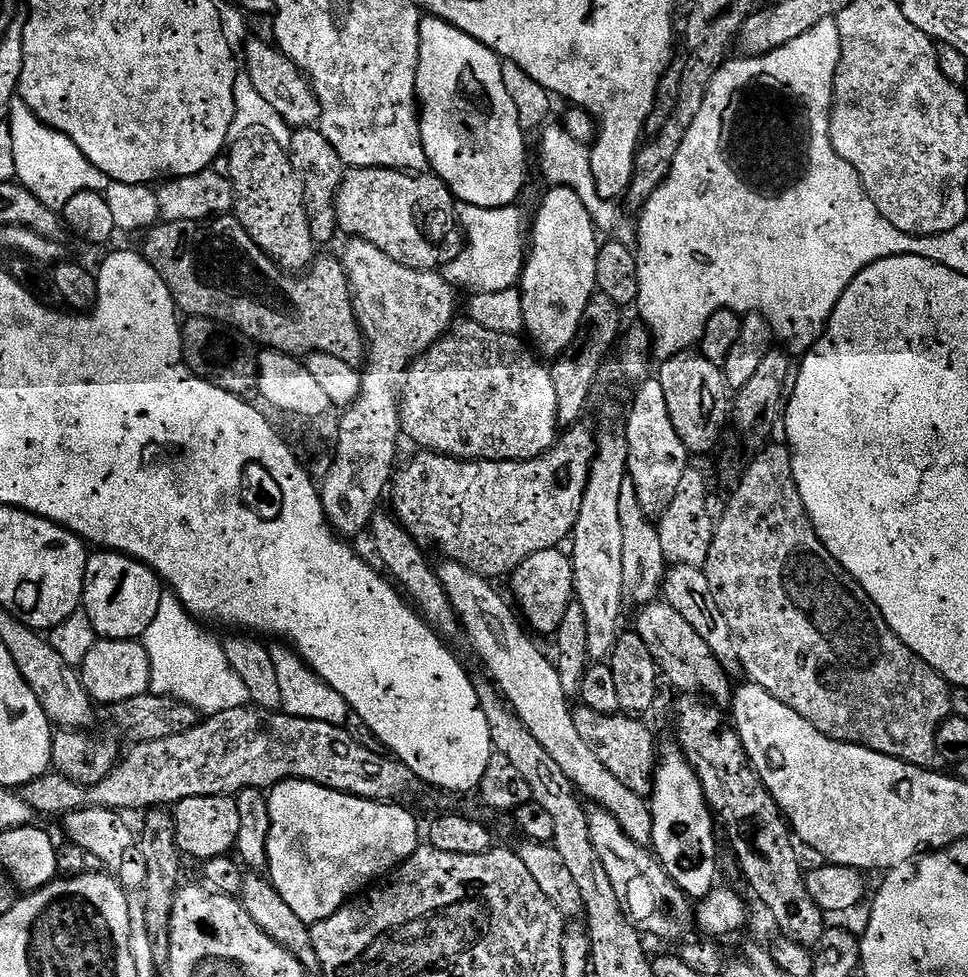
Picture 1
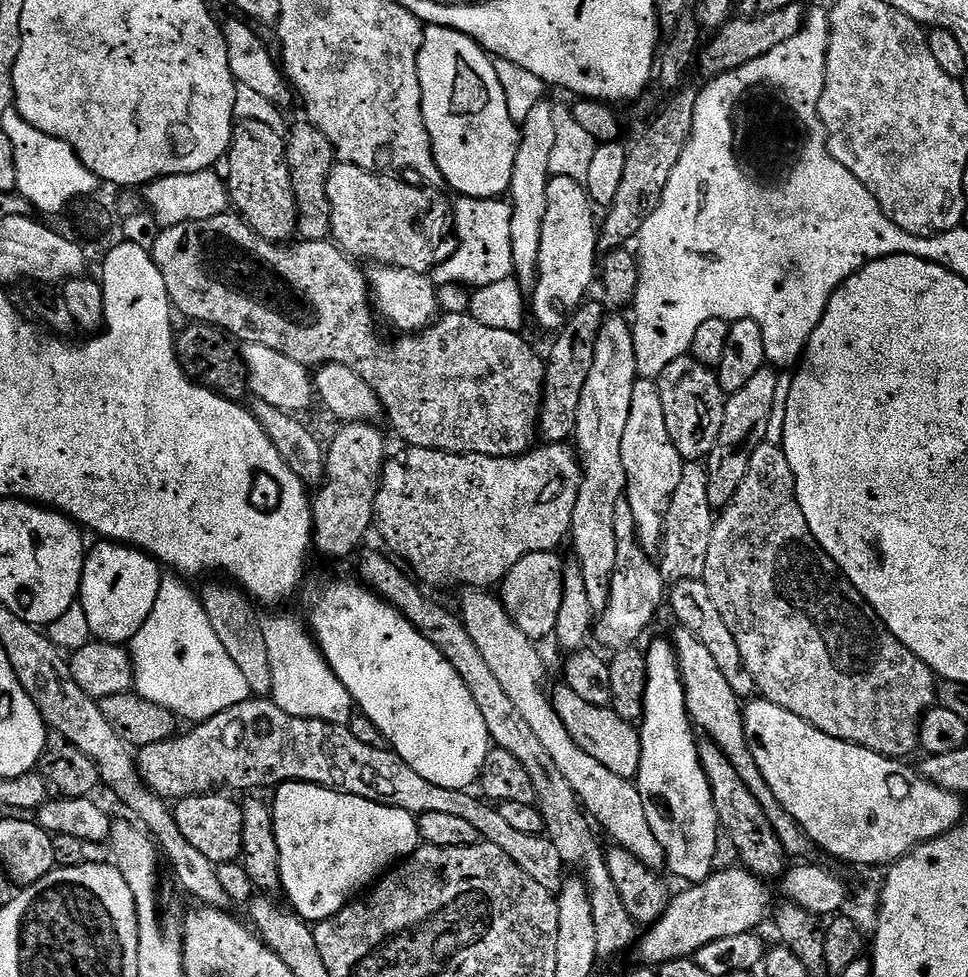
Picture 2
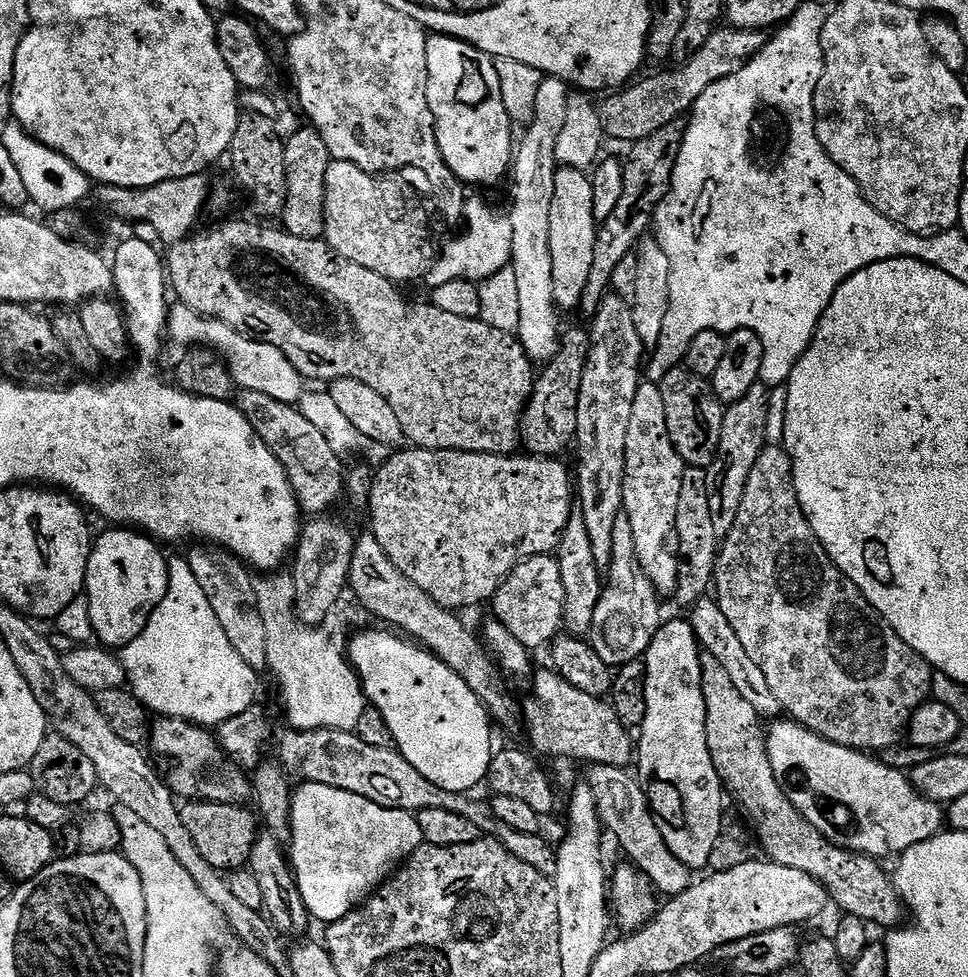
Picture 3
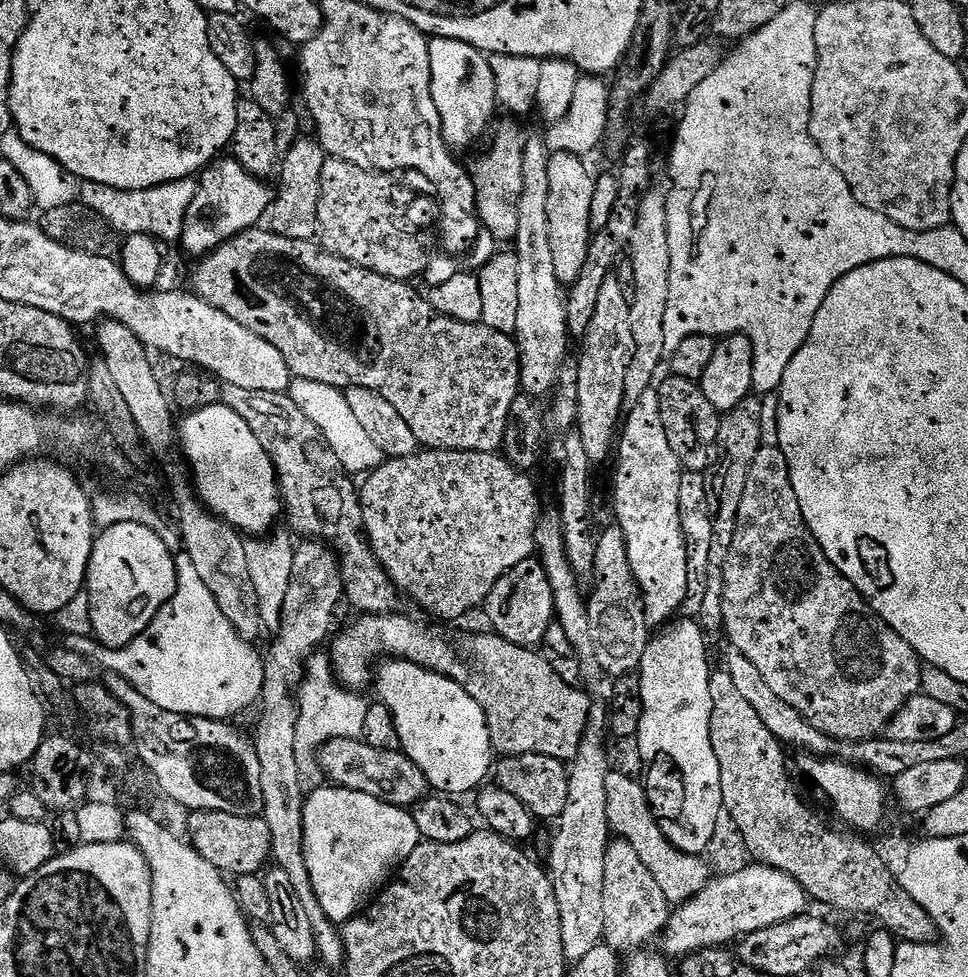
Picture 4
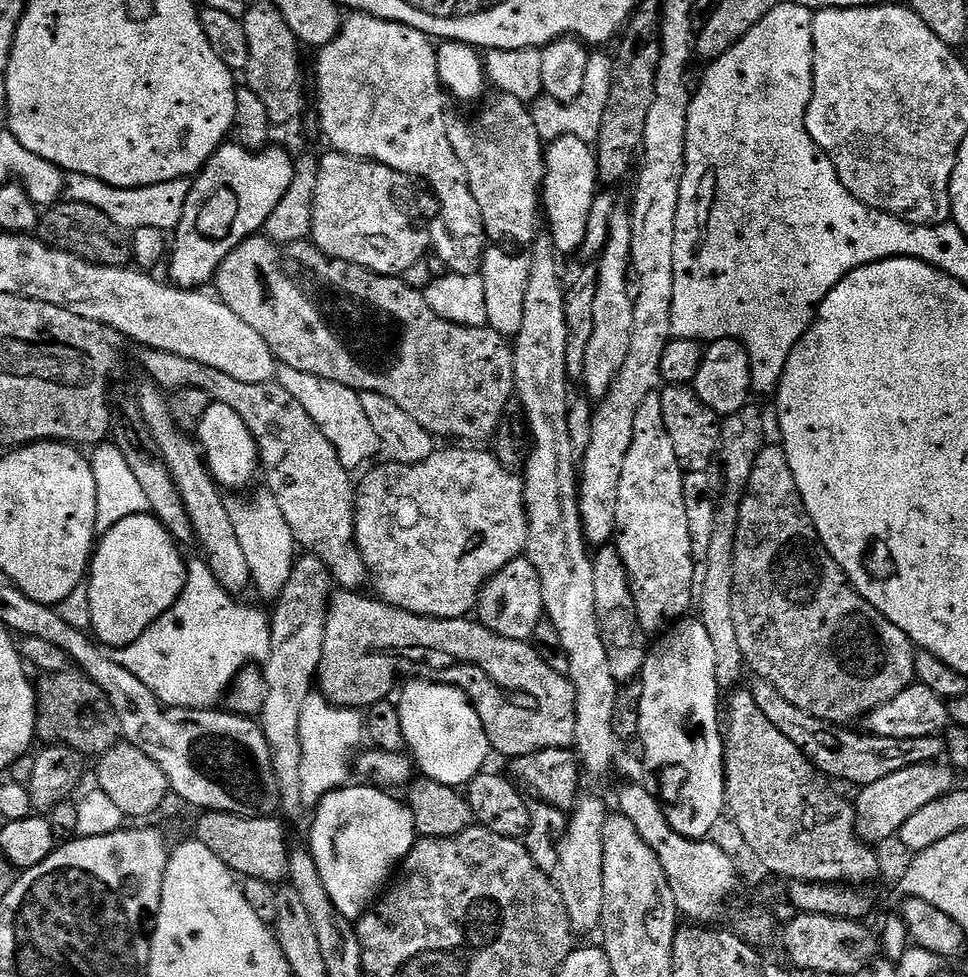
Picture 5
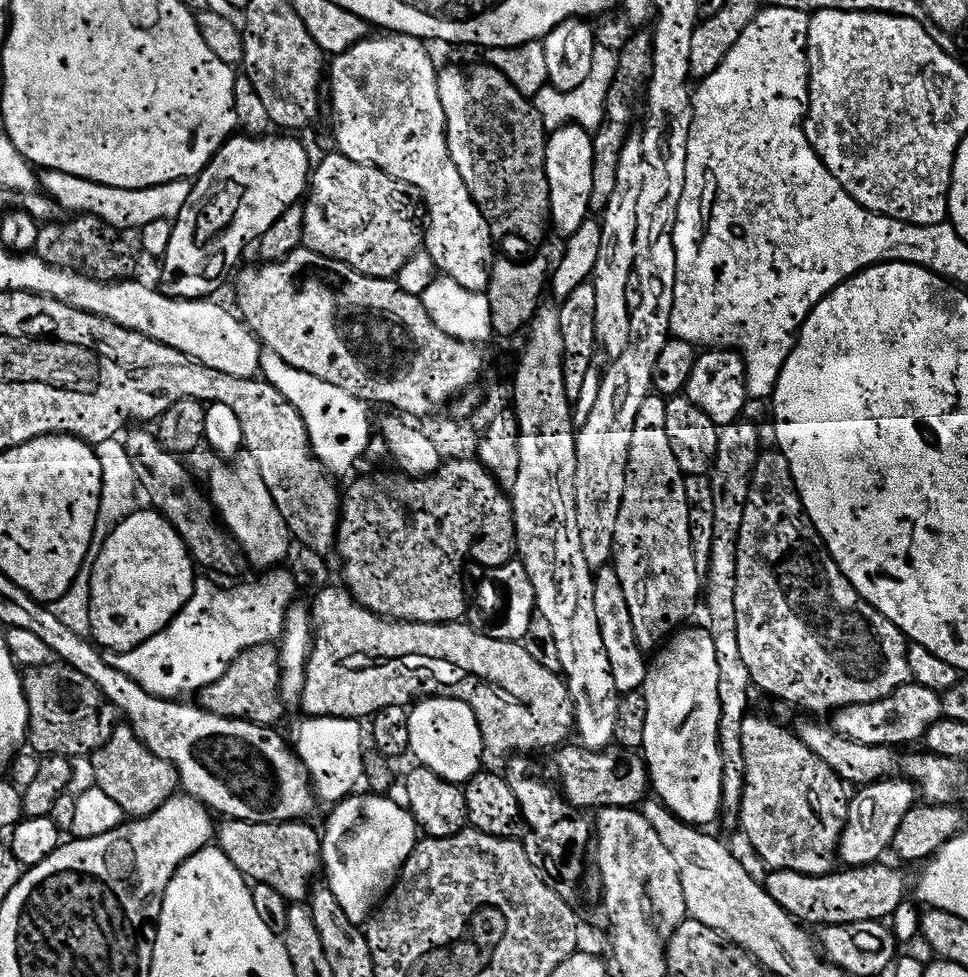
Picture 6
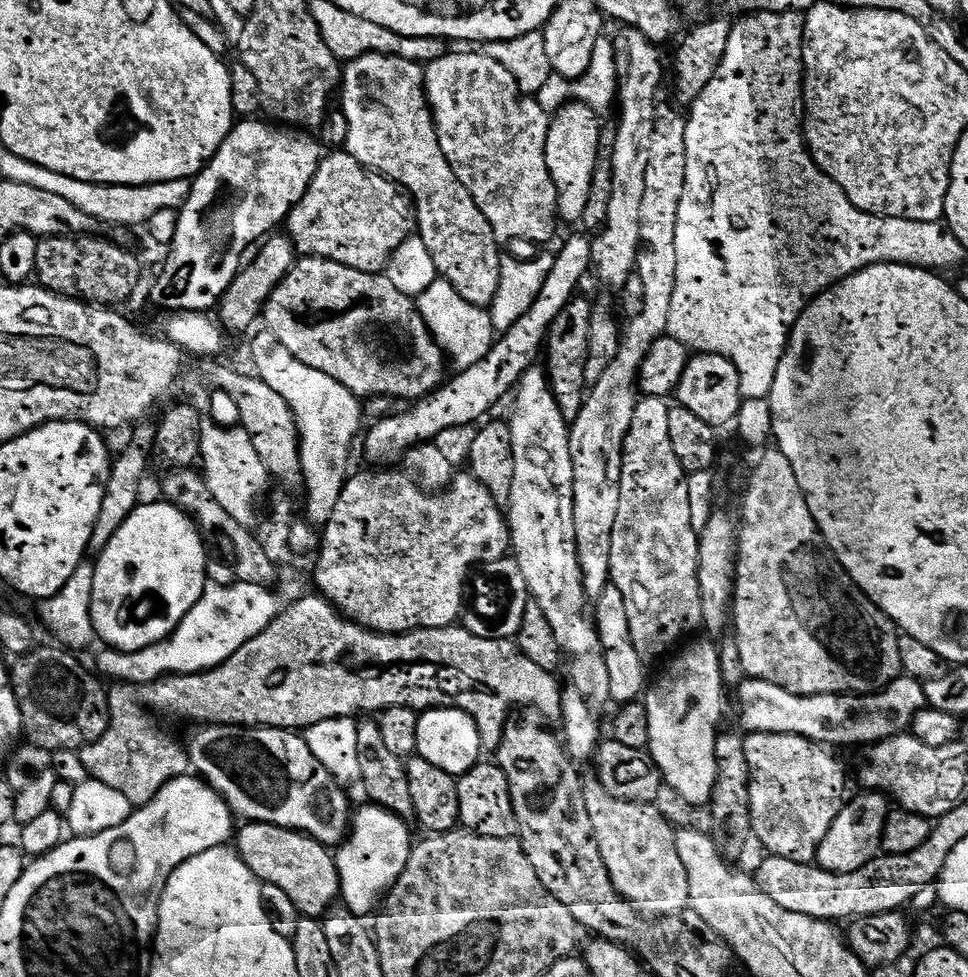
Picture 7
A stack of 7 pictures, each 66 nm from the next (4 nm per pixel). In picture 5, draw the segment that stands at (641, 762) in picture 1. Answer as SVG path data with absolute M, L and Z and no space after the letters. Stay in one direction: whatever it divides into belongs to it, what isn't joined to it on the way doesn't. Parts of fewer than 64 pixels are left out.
M336 590L333 591L332 599L328 602L326 638L322 642L322 662L320 663L320 670L318 673L318 688L324 699L329 700L332 704L338 705L340 708L367 710L371 708L372 705L389 699L389 697L393 695L394 689L397 687L396 679L398 679L399 676L414 680L428 680L431 684L449 684L451 688L457 688L457 690L468 697L468 700L474 706L474 710L478 714L478 718L482 718L482 726L486 730L488 747L495 755L497 752L500 756L515 758L518 756L525 756L526 754L534 754L538 750L554 750L555 748L571 749L573 745L575 745L576 695L574 694L572 681L568 679L565 673L550 670L550 666L546 666L546 662L540 657L539 652L536 651L531 643L496 636L489 628L485 628L483 624L472 618L435 620L429 616L415 616L409 612L402 611L401 608L395 608L394 606L385 604L384 601L379 598L373 598L371 595L368 595L369 597L360 595L364 594L361 594L359 591L346 592L343 590Z

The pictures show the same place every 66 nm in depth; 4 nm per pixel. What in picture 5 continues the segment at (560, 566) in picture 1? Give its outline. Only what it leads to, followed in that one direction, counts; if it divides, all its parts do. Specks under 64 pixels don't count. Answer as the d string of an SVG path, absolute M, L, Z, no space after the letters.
M526 558L512 560L498 574L494 574L480 589L478 601L479 623L496 636L511 640L531 641L536 627L545 619L541 582L538 572Z

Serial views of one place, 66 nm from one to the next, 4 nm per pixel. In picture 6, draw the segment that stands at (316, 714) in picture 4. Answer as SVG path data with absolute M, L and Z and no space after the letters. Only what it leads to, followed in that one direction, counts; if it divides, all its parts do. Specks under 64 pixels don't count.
M309 716L301 721L296 732L296 744L294 740L294 751L312 782L315 799L322 800L327 806L335 806L353 795L364 780L365 729L364 732L360 729L361 721L346 718Z

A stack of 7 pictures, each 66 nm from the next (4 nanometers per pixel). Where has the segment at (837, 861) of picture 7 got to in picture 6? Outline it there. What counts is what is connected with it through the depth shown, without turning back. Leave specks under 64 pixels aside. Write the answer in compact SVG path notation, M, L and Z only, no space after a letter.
M885 778L876 784L865 784L860 792L848 801L848 817L840 834L838 856L845 860L848 868L861 868L863 864L875 864L885 859L884 851L891 849L896 842L896 831L902 818L911 808L917 807L918 789L911 780Z

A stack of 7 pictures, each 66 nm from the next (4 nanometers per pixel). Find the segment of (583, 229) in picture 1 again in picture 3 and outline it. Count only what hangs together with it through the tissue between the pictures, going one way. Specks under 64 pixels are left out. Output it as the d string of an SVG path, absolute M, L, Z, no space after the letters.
M557 167L554 178L554 206L550 206L550 259L554 261L554 302L557 309L579 309L580 299L590 278L590 265L594 263L594 242L598 222L594 218L594 190L587 171L579 168Z

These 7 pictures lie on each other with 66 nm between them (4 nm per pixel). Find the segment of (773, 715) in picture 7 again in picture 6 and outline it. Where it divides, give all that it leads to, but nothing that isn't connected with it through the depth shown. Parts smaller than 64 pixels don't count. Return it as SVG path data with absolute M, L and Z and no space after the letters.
M909 682L894 690L886 698L865 704L851 704L835 713L834 727L838 734L854 738L866 746L897 746L923 741L927 730L944 716L940 705L941 693L926 686Z

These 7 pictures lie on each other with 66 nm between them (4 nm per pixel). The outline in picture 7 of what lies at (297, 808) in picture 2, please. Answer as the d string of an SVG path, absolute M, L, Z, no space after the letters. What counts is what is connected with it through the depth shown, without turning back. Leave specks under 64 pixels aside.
M368 802L365 805L365 808L351 813L350 827L337 847L341 848L334 852L343 907L361 918L367 917L367 912L377 911L382 897L396 885L402 870L406 870L406 862L414 847L414 839L404 825L407 824L405 817L387 812L379 804Z

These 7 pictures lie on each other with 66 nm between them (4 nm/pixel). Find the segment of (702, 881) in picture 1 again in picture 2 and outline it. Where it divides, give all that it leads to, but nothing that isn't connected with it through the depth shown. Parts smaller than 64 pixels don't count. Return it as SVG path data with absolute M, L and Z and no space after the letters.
M656 642L646 648L648 661L648 681L646 682L646 710L642 727L639 729L640 741L642 742L642 762L640 763L640 775L638 787L642 806L646 810L646 822L650 822L650 830L654 830L654 838L662 846L668 870L680 880L688 880L689 885L701 884L708 879L714 871L712 863L716 860L716 843L722 840L722 825L714 798L712 787L706 778L706 770L700 761L700 747L698 739L692 733L694 721L690 715L688 693L682 673L682 666L677 655L664 642Z

